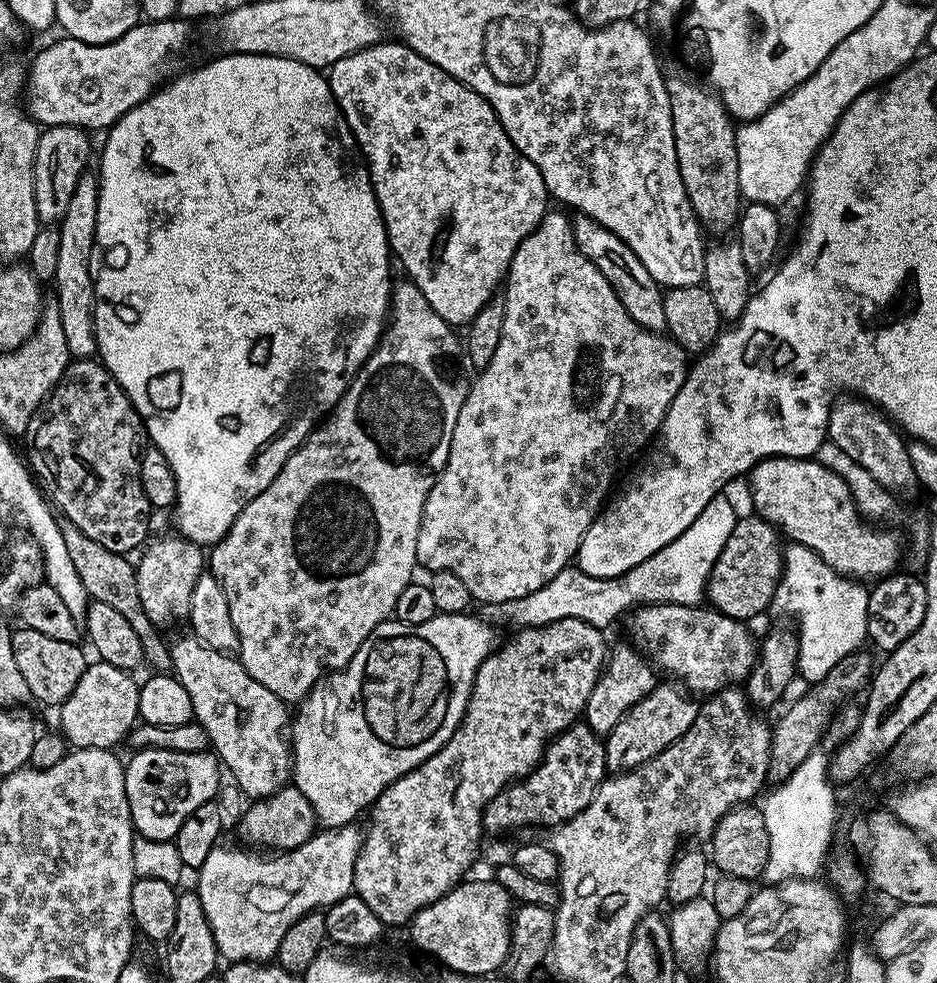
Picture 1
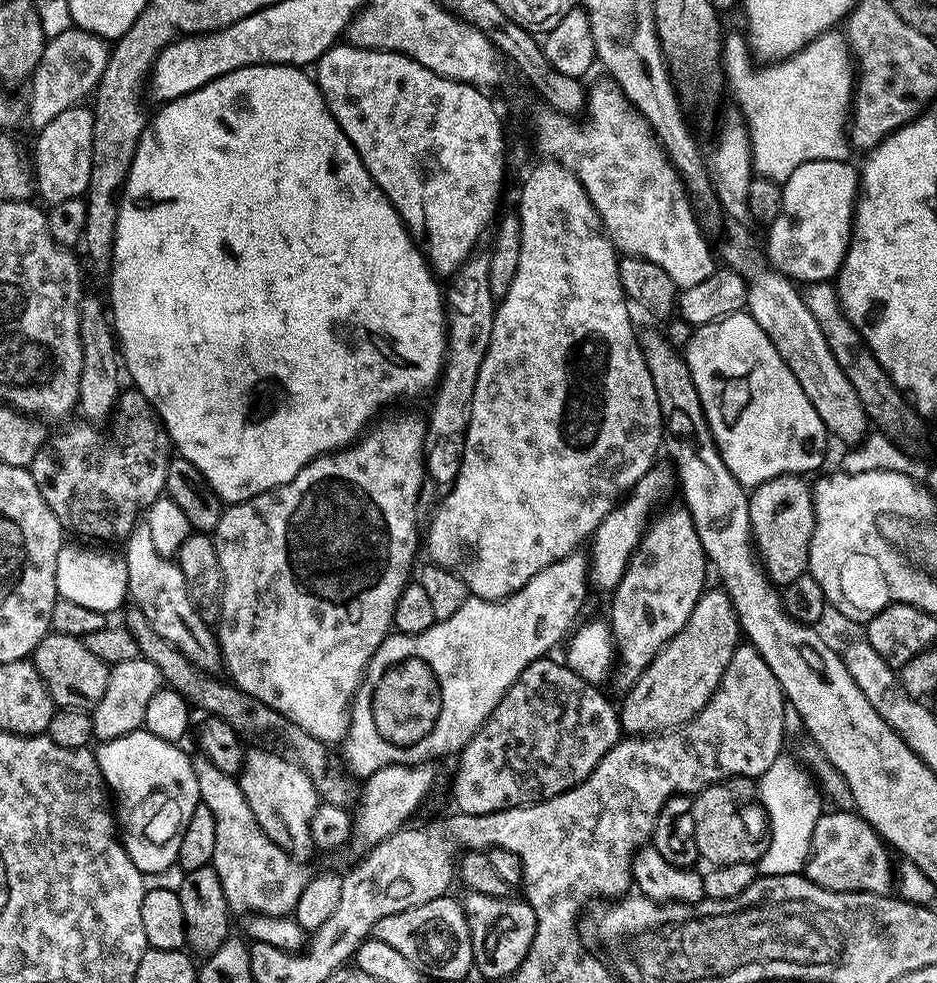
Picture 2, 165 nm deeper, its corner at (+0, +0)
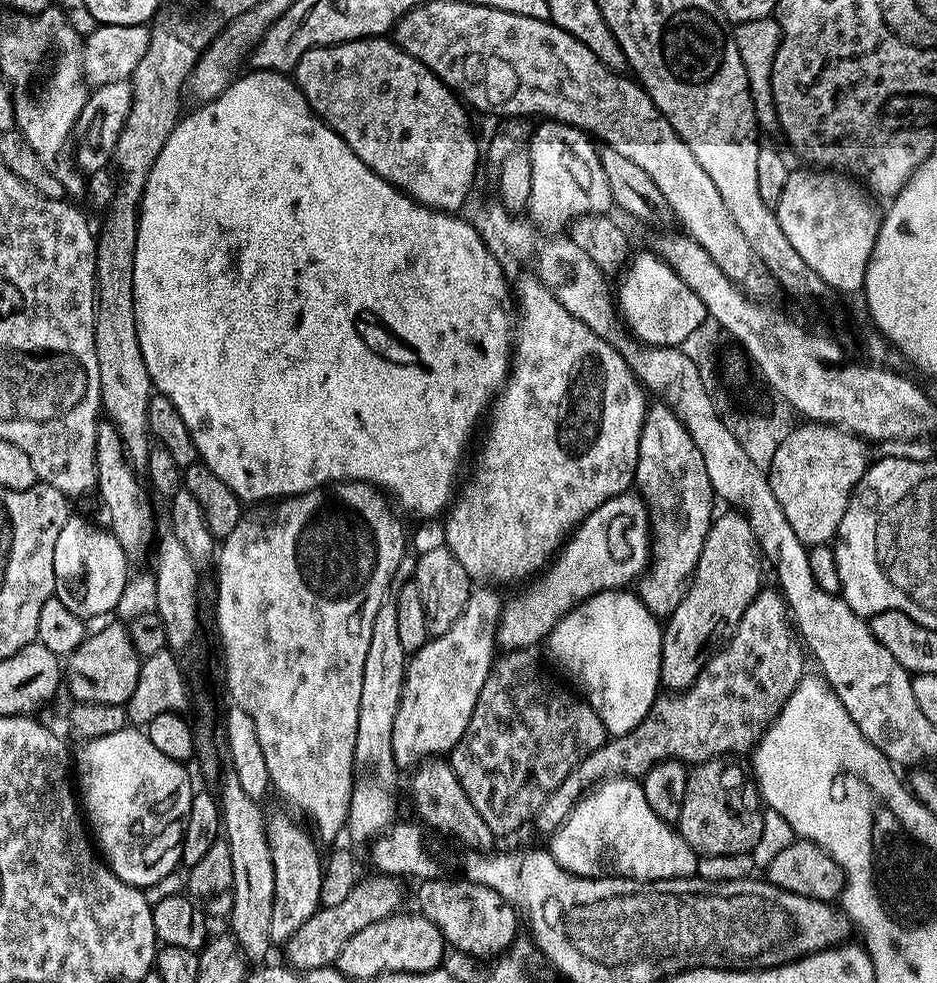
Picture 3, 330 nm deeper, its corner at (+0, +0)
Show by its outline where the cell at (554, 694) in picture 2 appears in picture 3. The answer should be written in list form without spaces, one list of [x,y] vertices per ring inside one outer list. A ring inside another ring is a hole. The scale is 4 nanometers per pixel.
[[[508,650],[503,654],[505,656],[501,660],[499,657],[493,663],[486,686],[482,686],[482,694],[478,694],[466,734],[462,734],[450,753],[452,769],[458,782],[462,782],[462,790],[466,790],[466,798],[474,802],[474,810],[478,810],[482,822],[490,826],[497,838],[518,831],[527,820],[529,823],[540,811],[546,798],[550,798],[550,794],[554,794],[554,790],[566,782],[566,774],[573,772],[578,762],[582,762],[609,739],[608,731],[602,726],[602,718],[598,718],[587,700],[563,683],[555,684],[536,665],[535,658],[528,656],[532,654],[524,650]]]

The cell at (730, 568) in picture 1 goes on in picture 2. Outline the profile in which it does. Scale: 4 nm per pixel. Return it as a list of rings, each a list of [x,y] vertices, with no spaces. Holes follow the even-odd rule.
[[[779,476],[751,489],[748,497],[752,539],[758,549],[758,559],[777,586],[788,585],[808,571],[810,538],[814,534],[814,502],[812,484],[804,476]]]

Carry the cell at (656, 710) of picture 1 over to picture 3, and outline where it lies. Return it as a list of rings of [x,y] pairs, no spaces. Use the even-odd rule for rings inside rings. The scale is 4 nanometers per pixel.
[[[724,511],[728,512],[713,519],[686,594],[662,628],[660,683],[672,694],[683,692],[694,683],[708,659],[738,630],[746,606],[750,606],[762,587],[760,541],[743,512]]]

